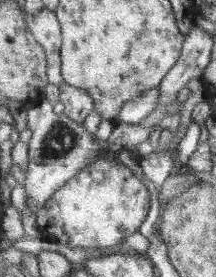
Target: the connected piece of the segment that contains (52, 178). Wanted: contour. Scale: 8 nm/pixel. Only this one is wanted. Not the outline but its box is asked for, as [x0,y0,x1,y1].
[23,99,116,211]

